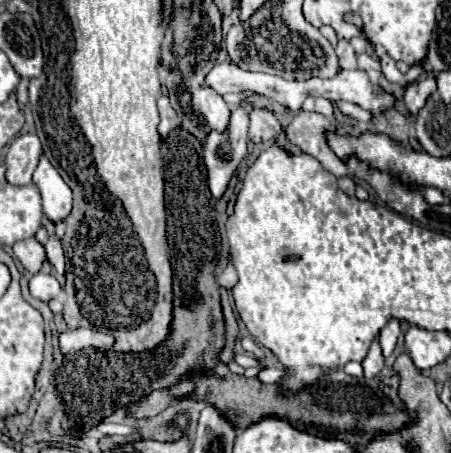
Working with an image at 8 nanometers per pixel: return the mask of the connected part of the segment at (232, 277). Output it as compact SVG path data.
M229 256L228 265L222 272L220 272L220 276L218 276L218 284L220 286L224 286L226 290L230 290L234 284L236 284L236 280L238 280L238 276L236 276L236 270L232 263L232 257Z

